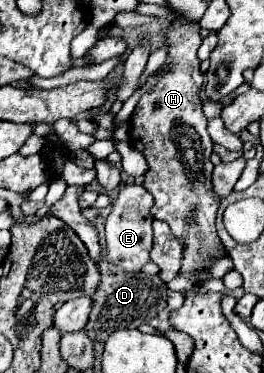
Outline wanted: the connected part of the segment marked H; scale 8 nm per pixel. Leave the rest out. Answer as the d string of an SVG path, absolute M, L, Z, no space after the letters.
M185 19L185 25L171 25L169 31L169 71L163 79L145 93L131 119L129 119L129 141L147 159L147 175L143 187L153 195L155 203L151 215L165 221L173 235L183 243L183 263L177 275L187 275L193 287L209 279L209 269L217 261L217 253L223 249L223 241L215 231L215 213L219 209L217 195L213 195L211 175L213 163L209 159L213 141L207 131L207 119L201 111L201 85L203 73L199 69L197 49L201 45L199 25Z

